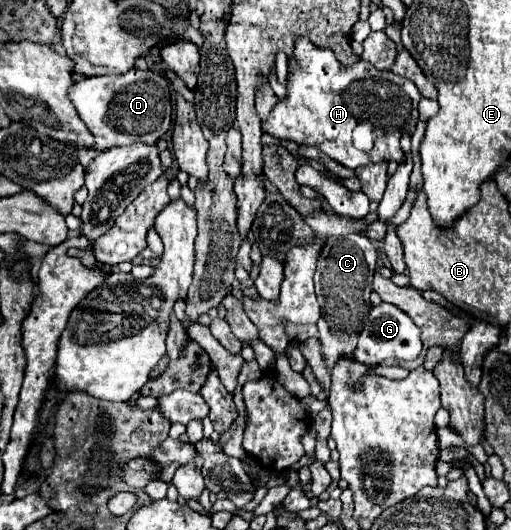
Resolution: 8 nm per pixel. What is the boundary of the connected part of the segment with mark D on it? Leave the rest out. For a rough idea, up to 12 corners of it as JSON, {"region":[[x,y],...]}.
{"region":[[152,70],[84,78],[70,102],[104,152],[156,144],[170,84]]}

